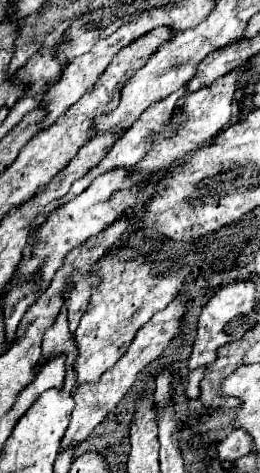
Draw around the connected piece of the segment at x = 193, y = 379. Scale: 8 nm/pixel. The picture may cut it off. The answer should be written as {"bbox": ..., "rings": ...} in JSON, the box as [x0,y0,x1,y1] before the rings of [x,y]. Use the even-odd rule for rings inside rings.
{"bbox":[188,368,206,398],"rings":[[[206,368],[190,370],[190,374],[188,374],[188,398],[196,398],[200,394],[200,382],[204,378],[204,372],[206,372]]]}

